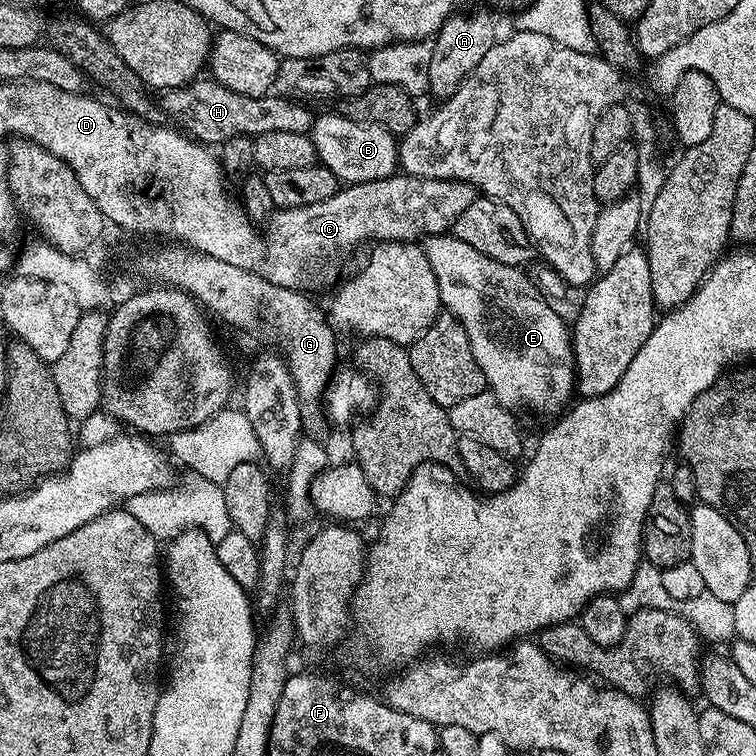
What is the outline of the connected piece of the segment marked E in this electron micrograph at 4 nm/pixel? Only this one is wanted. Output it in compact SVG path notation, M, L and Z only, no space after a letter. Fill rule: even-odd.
M451 234L423 237L422 247L426 258L430 262L430 266L434 270L434 278L438 282L440 303L447 311L455 316L456 321L466 330L466 338L470 338L470 350L474 350L474 358L478 362L478 366L482 366L482 374L486 374L488 388L498 398L498 402L502 402L506 407L513 410L519 410L520 407L524 407L529 408L532 412L537 412L540 416L553 415L552 417L555 417L574 396L576 365L572 355L572 332L570 331L569 325L565 323L562 318L557 316L557 314L554 314L553 310L550 310L550 307L546 306L546 302L540 297L539 290L536 289L530 279L529 273L524 270L523 272L519 272L519 270L516 269L517 265L515 263L503 264L502 262L498 262L494 258L490 258L486 254L474 250L474 246L466 246L466 242L462 242L462 238Z

